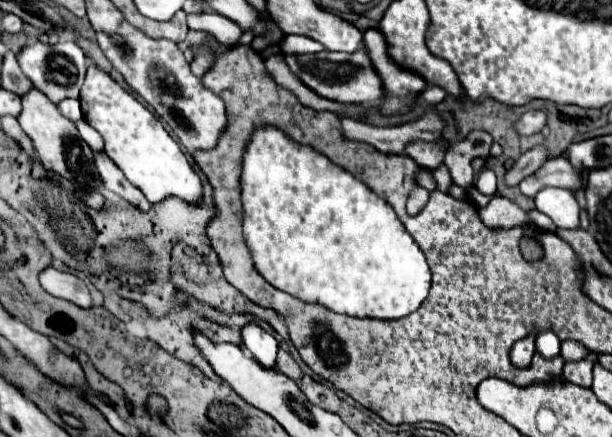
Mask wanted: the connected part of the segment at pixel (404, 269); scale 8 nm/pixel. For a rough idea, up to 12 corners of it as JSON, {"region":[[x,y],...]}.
{"region":[[276,126],[244,146],[258,274],[356,318],[430,270],[386,200]]}

